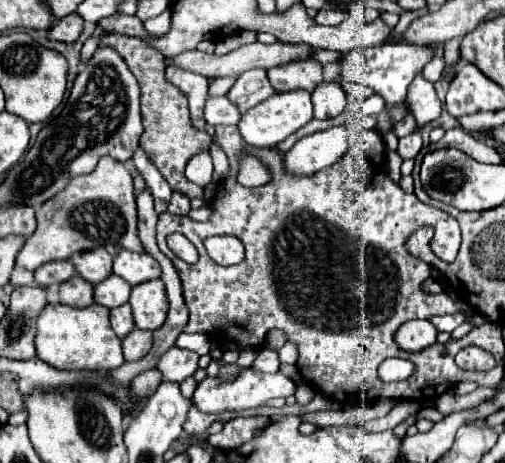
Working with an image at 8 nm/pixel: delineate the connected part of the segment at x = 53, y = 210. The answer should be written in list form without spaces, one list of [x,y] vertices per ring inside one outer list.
[[[103,156],[91,174],[75,176],[51,200],[35,212],[37,230],[29,236],[17,256],[17,264],[27,270],[37,270],[51,260],[69,260],[71,254],[97,246],[119,246],[133,252],[143,252],[137,236],[137,206],[133,194],[133,178],[127,168]]]

